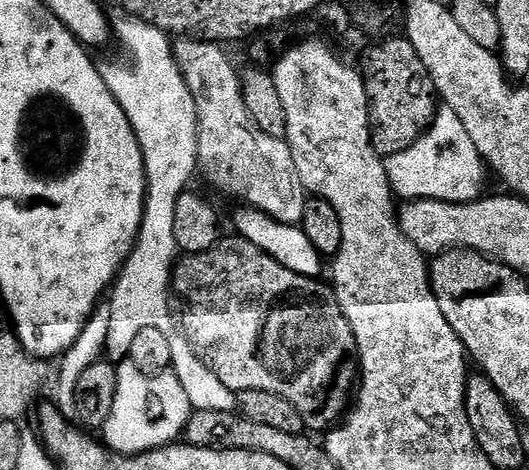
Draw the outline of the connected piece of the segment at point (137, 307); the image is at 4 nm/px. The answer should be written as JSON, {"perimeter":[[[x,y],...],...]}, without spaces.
{"perimeter":[[[127,16],[122,20],[124,22],[114,23],[113,30],[117,42],[119,38],[123,45],[123,54],[127,59],[124,62],[102,63],[101,69],[109,92],[113,92],[117,104],[121,104],[121,112],[125,112],[137,136],[147,173],[147,199],[143,205],[143,219],[135,247],[109,291],[109,340],[105,354],[110,361],[118,364],[119,375],[117,400],[113,400],[113,412],[109,412],[105,427],[105,445],[117,454],[144,454],[172,445],[178,439],[175,437],[186,431],[193,405],[179,378],[192,381],[192,388],[199,390],[203,398],[215,398],[218,394],[227,398],[225,406],[228,410],[238,409],[238,395],[213,376],[203,379],[204,363],[196,357],[194,348],[187,345],[186,338],[182,336],[172,337],[171,340],[173,372],[146,374],[131,361],[124,360],[130,355],[133,339],[141,328],[161,328],[171,332],[177,326],[171,303],[171,275],[180,249],[177,236],[173,236],[173,215],[177,200],[188,189],[187,181],[197,174],[199,121],[197,104],[179,71],[172,39],[139,18]]]}

